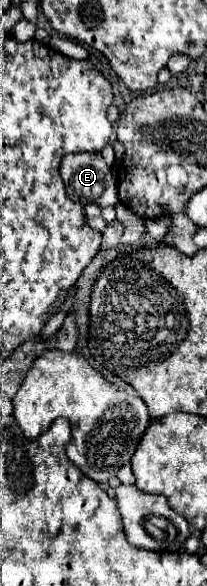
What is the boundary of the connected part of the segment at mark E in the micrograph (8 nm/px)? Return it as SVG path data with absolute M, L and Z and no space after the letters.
M99 152L69 154L61 160L61 178L65 182L67 196L73 202L95 202L103 206L115 206L117 182Z

